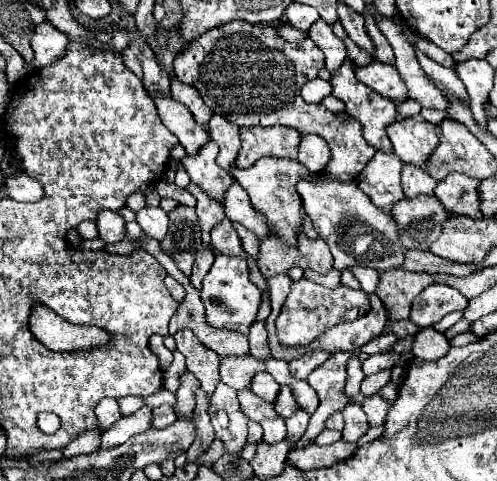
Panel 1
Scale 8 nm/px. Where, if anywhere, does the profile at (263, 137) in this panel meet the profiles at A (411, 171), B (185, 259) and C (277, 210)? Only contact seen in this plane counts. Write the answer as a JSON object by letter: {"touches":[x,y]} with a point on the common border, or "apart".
{"A":"apart","B":"apart","C":{"touches":[262,158]}}

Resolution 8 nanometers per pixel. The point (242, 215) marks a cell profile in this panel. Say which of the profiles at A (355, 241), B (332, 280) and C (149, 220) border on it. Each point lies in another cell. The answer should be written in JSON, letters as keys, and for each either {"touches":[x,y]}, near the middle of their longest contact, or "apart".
{"A":"apart","B":"apart","C":"apart"}

